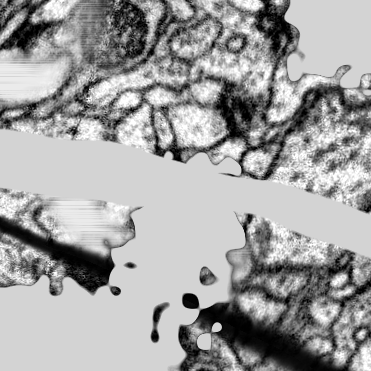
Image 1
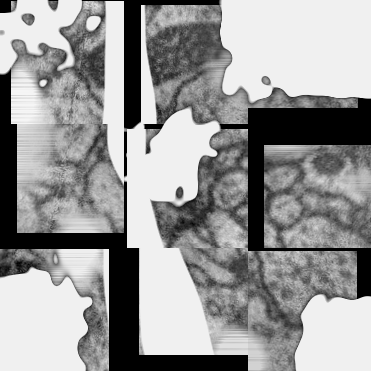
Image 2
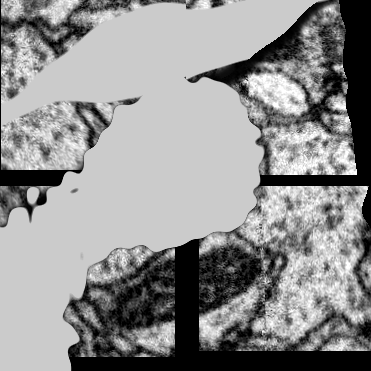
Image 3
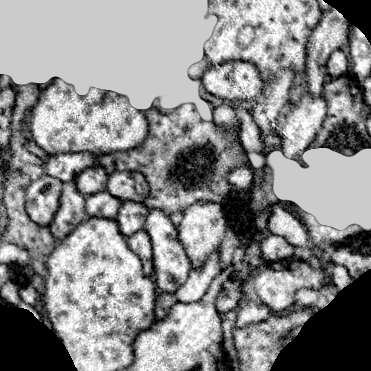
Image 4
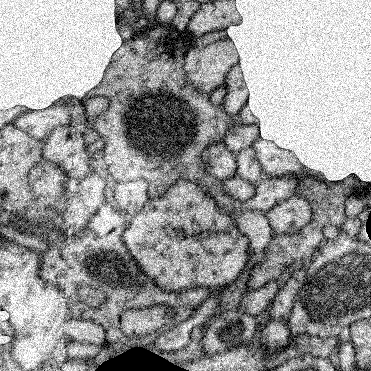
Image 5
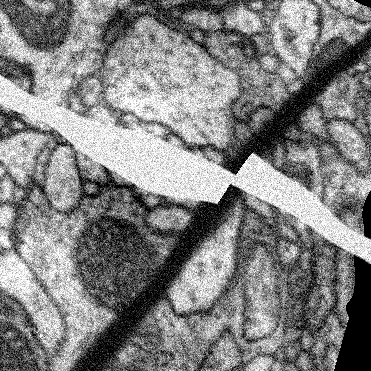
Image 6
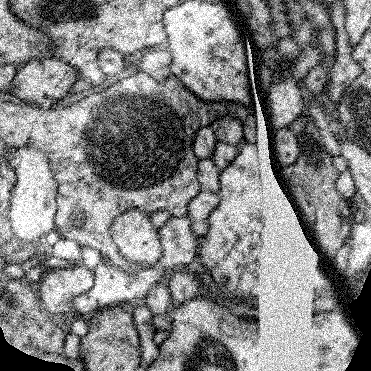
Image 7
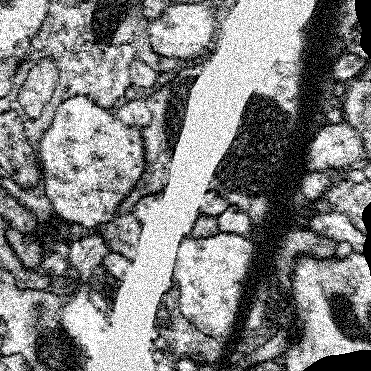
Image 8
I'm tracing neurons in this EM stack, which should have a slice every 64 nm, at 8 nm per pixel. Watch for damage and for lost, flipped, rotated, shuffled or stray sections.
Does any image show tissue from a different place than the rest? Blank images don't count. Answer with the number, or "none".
none

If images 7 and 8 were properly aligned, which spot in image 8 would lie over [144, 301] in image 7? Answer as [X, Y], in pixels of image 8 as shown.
[308, 213]

